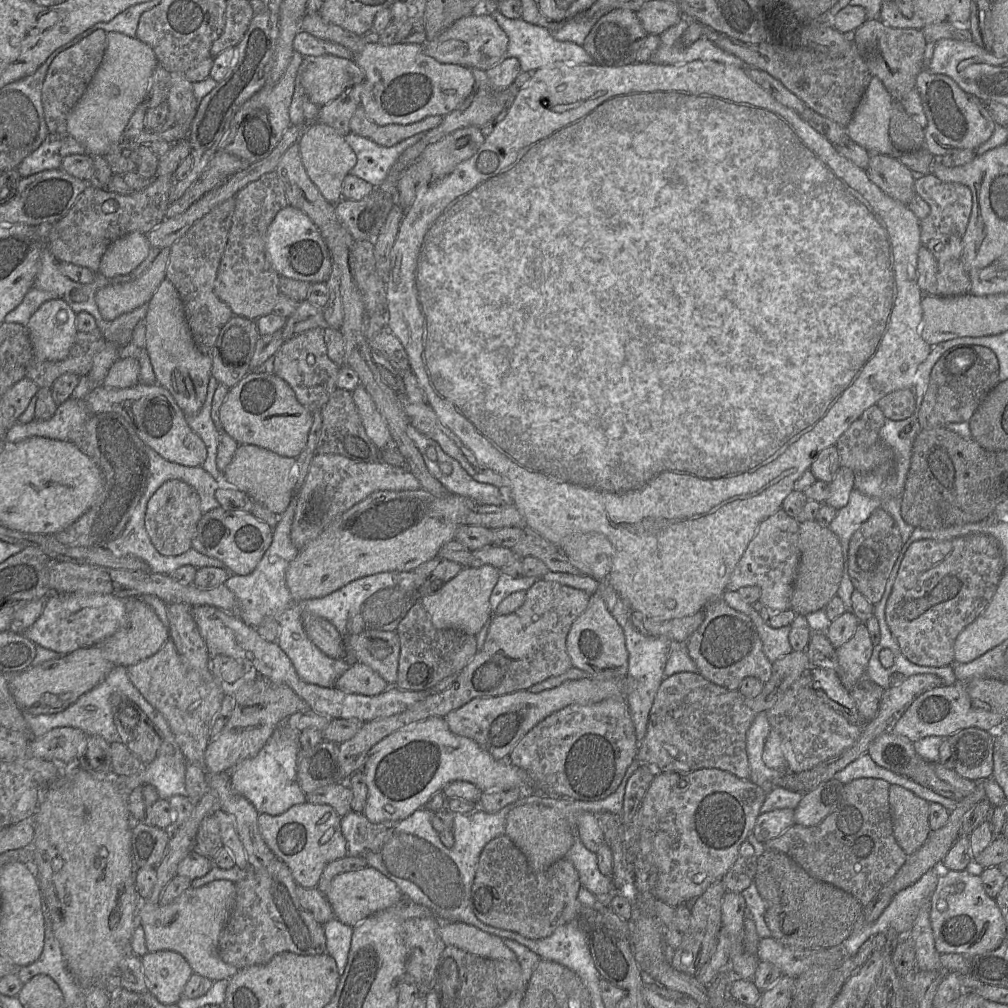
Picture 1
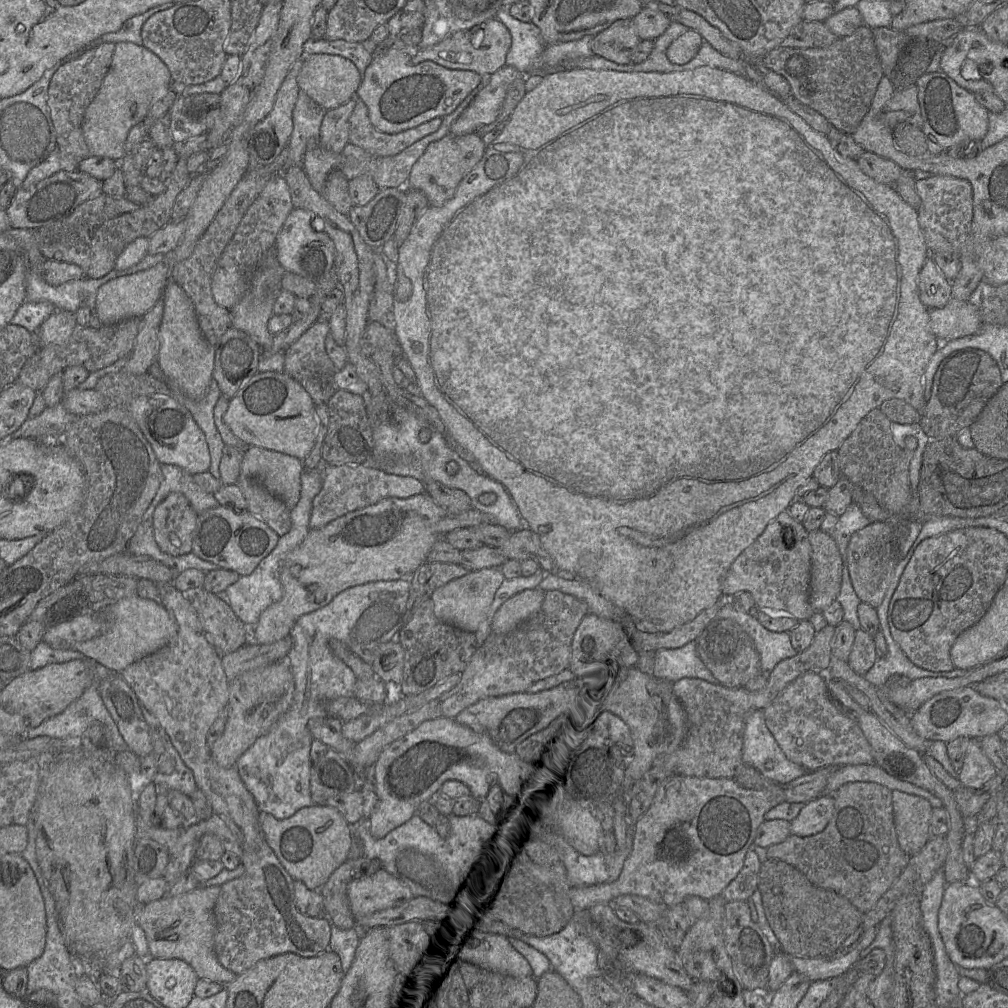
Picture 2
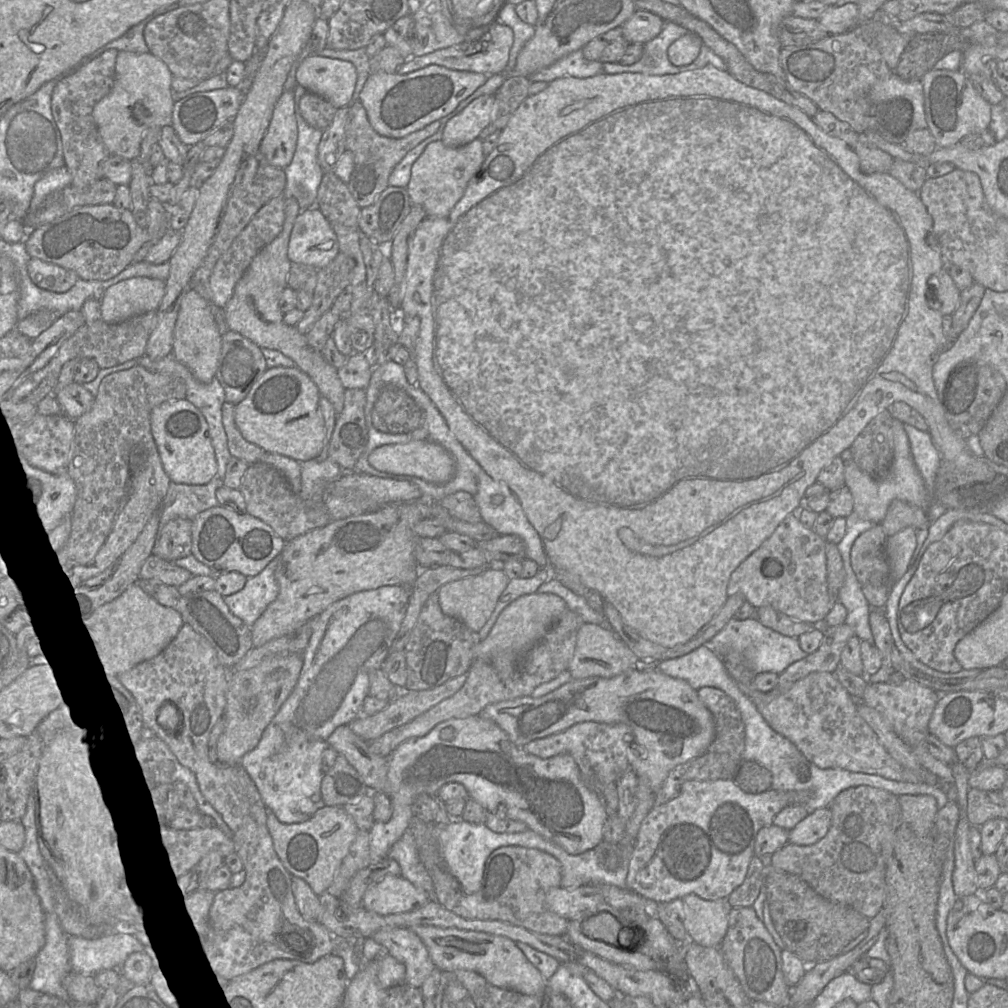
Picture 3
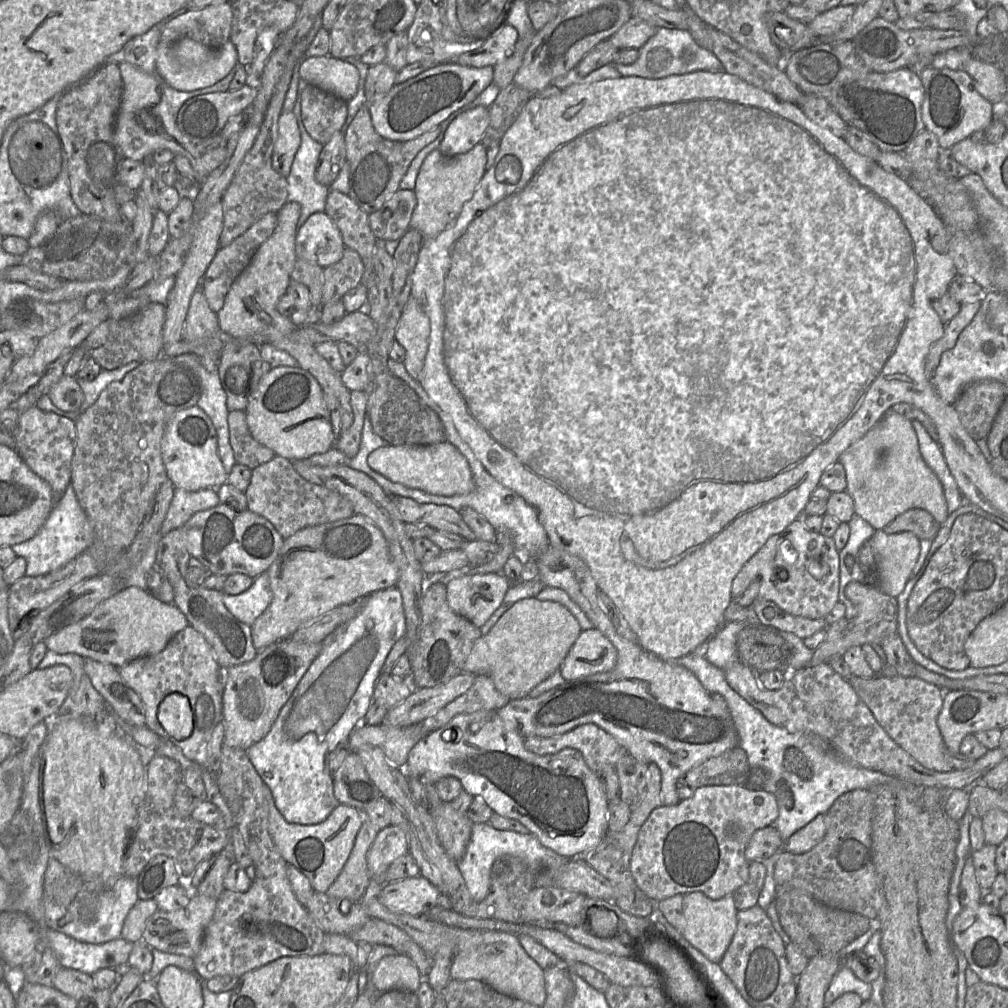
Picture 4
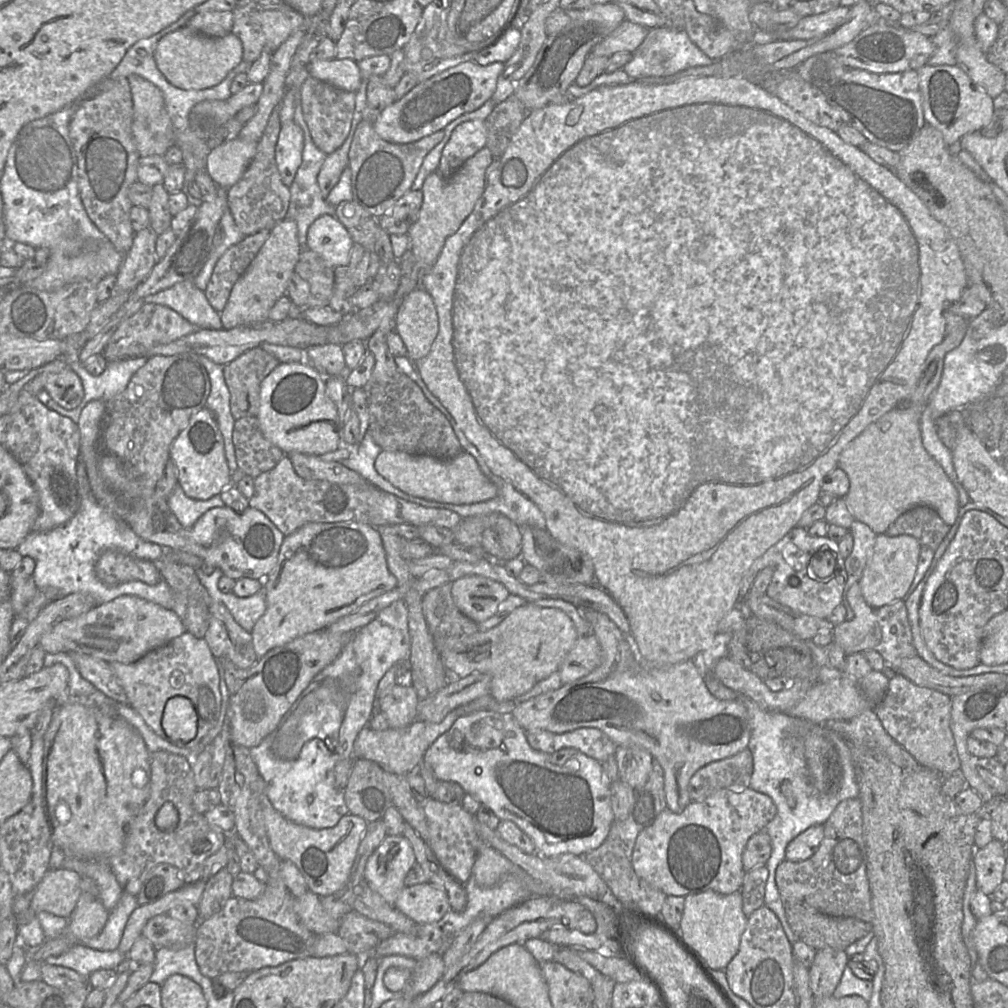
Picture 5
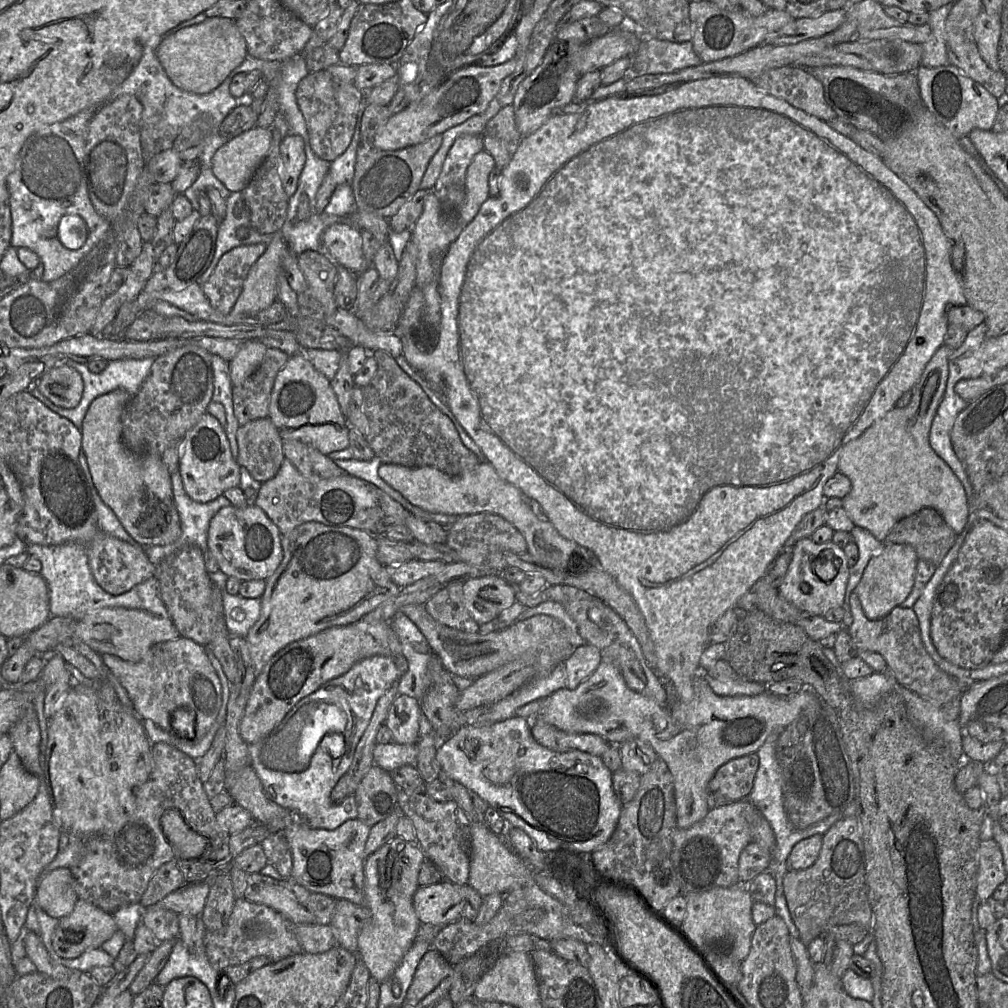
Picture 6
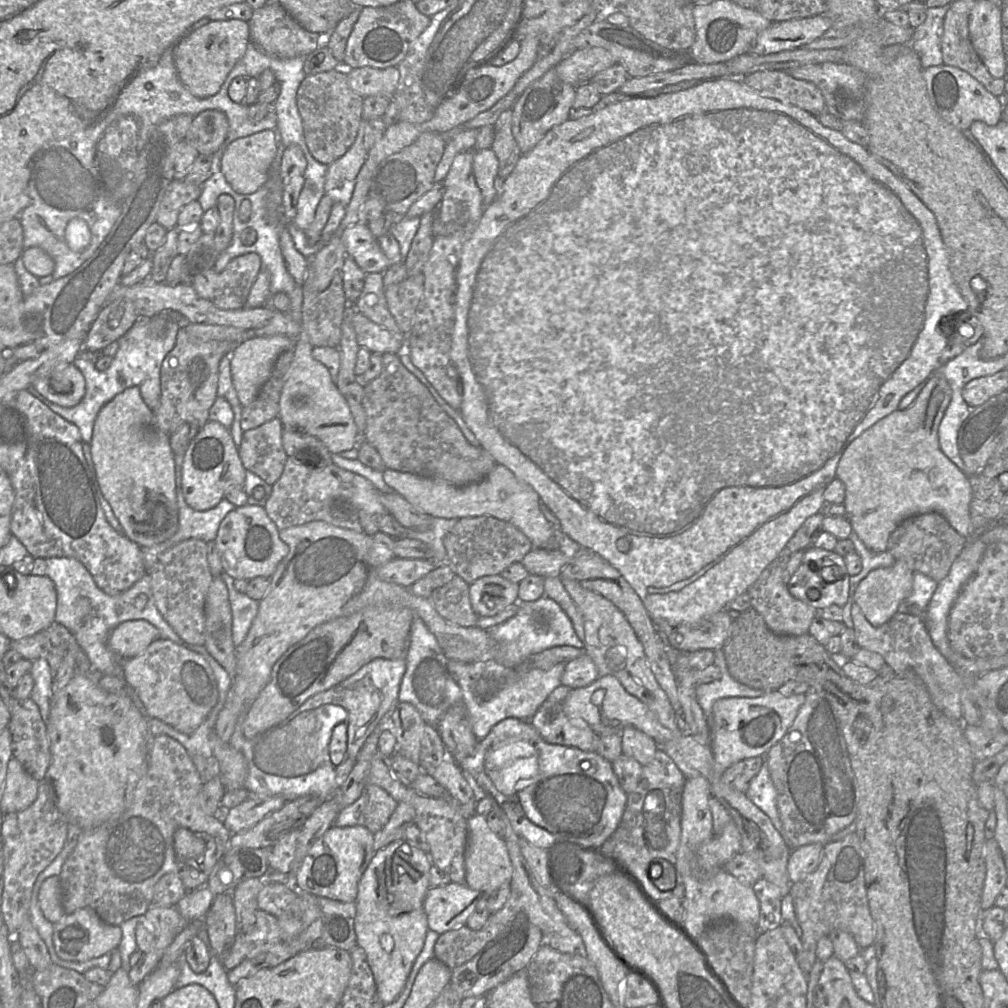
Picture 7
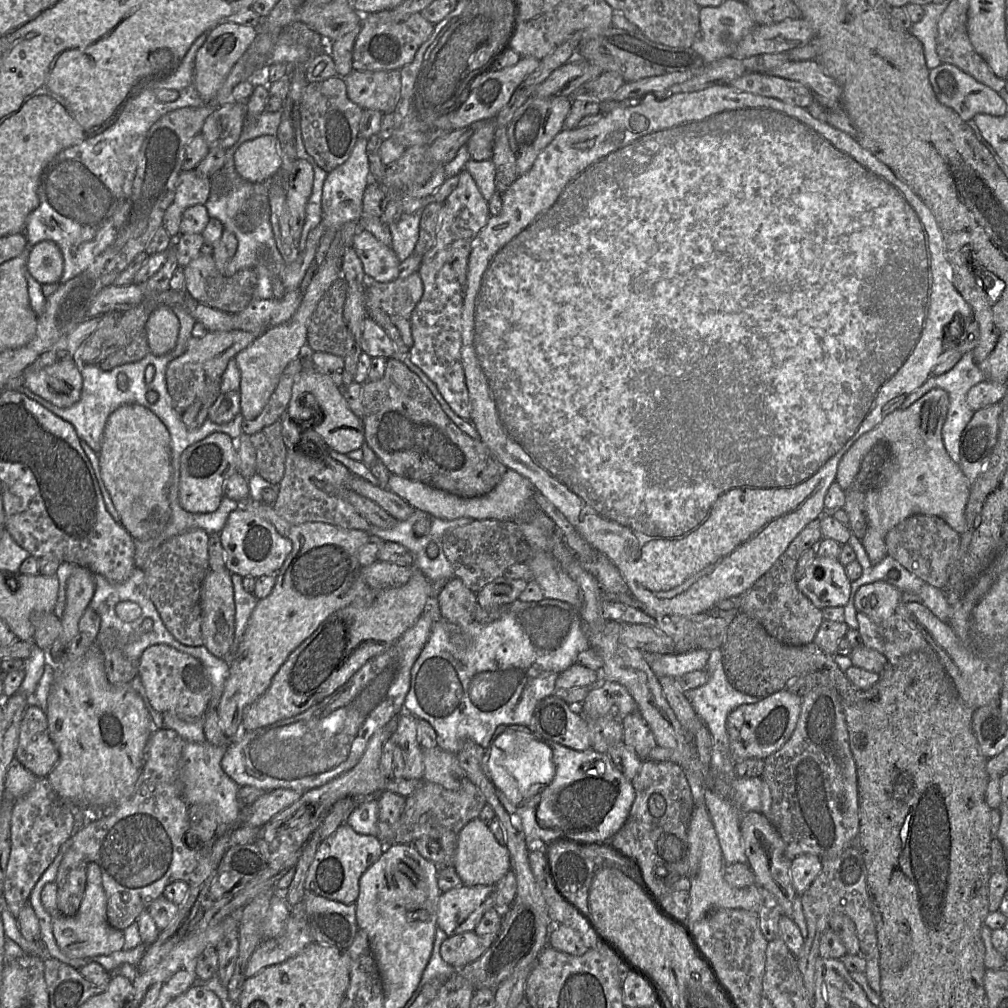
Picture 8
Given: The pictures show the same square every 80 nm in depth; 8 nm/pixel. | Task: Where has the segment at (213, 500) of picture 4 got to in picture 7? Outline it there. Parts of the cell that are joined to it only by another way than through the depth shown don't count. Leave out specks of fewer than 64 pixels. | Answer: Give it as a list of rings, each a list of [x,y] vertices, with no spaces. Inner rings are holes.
[[[174,454],[176,498],[179,508],[179,525],[177,532],[168,540],[150,547],[141,547],[144,563],[147,569],[151,568],[157,558],[167,549],[190,539],[197,538],[209,543],[214,541],[224,517],[236,508],[225,497],[213,508],[206,511],[192,509],[185,501],[182,491],[182,464],[184,454]]]

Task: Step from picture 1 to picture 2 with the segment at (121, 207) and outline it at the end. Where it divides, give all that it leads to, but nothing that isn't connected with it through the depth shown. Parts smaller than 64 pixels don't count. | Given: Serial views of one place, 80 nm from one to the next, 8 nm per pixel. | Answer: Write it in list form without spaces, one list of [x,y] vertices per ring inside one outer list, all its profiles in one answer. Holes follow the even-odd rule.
[[[179,158],[172,174],[165,179],[165,190],[156,196],[152,196],[146,204],[135,204],[125,197],[113,198],[101,194],[95,199],[88,200],[78,206],[71,214],[62,220],[46,227],[36,229],[34,237],[43,257],[47,260],[65,262],[79,266],[87,278],[98,279],[114,270],[117,257],[132,241],[139,237],[149,238],[156,231],[171,222],[171,213],[178,194],[184,190],[192,178],[187,169],[187,158]]]

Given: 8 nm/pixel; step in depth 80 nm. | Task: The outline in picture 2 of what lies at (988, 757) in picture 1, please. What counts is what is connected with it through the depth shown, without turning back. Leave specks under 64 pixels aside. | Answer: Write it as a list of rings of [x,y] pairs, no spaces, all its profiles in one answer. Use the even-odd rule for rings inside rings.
[[[970,738],[964,763],[959,771],[961,784],[964,787],[981,789],[997,774],[996,767],[982,750],[980,738]]]

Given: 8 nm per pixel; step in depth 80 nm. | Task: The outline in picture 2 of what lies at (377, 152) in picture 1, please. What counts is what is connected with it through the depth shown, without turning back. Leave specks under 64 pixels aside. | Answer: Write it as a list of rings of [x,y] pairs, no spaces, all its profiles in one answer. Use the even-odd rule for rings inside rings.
[[[483,77],[482,83],[475,90],[473,90],[452,113],[443,117],[441,125],[437,131],[423,137],[396,155],[386,157],[374,156],[361,147],[348,142],[342,152],[343,161],[337,170],[339,170],[347,180],[351,180],[352,178],[360,175],[369,175],[373,178],[380,189],[405,188],[412,166],[425,152],[427,146],[431,142],[439,140],[450,133],[450,125],[461,115],[461,113],[468,107],[479,91],[485,87],[485,85],[486,77]]]

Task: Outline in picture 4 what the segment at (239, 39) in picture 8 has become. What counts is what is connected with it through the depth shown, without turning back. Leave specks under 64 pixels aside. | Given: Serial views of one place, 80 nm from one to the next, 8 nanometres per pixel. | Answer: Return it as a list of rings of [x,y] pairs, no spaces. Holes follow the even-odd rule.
[[[188,37],[172,43],[160,41],[157,47],[156,74],[179,91],[192,91],[211,86],[223,79],[237,64],[238,54],[231,40],[217,49],[211,49]]]

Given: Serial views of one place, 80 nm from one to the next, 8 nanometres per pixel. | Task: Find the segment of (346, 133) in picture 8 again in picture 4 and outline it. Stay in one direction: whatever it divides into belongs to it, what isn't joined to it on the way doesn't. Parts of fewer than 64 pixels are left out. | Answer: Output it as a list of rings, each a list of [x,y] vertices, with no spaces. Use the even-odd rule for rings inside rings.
[[[306,83],[301,94],[301,119],[312,139],[324,145],[347,119],[348,102]]]

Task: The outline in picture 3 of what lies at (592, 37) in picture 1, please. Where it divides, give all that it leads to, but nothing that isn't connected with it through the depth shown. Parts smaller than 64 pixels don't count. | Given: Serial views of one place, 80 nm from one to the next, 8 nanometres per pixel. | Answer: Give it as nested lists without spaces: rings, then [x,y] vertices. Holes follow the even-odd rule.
[[[617,26],[592,39],[582,50],[587,60],[620,62],[629,43],[623,36],[621,26]]]

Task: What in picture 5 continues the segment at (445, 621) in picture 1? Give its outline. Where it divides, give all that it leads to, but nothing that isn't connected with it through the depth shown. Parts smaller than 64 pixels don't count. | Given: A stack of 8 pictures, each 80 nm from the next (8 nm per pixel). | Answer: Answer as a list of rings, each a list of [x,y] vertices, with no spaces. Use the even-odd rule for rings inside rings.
[[[479,575],[455,580],[451,593],[457,608],[477,624],[492,617],[510,594],[500,582]]]

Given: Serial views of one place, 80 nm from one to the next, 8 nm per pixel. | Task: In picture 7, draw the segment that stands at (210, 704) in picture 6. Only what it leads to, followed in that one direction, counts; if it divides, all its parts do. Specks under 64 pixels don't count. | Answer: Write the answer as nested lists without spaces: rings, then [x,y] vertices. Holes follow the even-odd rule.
[[[155,640],[138,656],[122,659],[121,667],[126,683],[138,695],[146,714],[179,732],[194,732],[218,702],[217,681],[207,660],[171,640]]]

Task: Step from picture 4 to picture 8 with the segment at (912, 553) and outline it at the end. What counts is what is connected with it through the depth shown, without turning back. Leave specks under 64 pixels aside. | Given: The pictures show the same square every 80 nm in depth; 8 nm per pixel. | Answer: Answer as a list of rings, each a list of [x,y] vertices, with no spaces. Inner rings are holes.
[[[886,581],[862,585],[855,595],[856,611],[865,614],[871,621],[880,623],[895,613],[903,593]]]

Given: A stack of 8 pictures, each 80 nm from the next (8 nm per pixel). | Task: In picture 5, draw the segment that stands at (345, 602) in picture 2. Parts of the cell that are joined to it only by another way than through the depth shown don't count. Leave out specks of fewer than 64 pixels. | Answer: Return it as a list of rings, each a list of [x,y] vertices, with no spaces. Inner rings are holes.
[[[400,599],[381,610],[377,617],[369,624],[355,631],[352,639],[344,646],[339,656],[313,678],[308,687],[300,694],[289,710],[283,715],[276,728],[257,746],[249,748],[250,755],[255,762],[260,775],[265,781],[267,797],[273,804],[274,808],[288,820],[314,829],[332,828],[344,815],[350,813],[344,799],[343,791],[337,790],[335,787],[334,768],[336,763],[339,761],[353,760],[354,742],[359,732],[369,725],[369,721],[375,712],[375,693],[380,680],[391,667],[396,665],[399,661],[406,659],[406,615],[408,615],[406,604],[403,599]]]

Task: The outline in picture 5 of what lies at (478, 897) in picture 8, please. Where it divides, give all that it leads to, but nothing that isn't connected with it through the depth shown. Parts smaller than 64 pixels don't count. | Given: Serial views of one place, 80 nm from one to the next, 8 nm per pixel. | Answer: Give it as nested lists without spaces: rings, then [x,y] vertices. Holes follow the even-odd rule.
[[[430,883],[405,886],[394,908],[417,924],[436,923],[451,910],[448,895]]]

